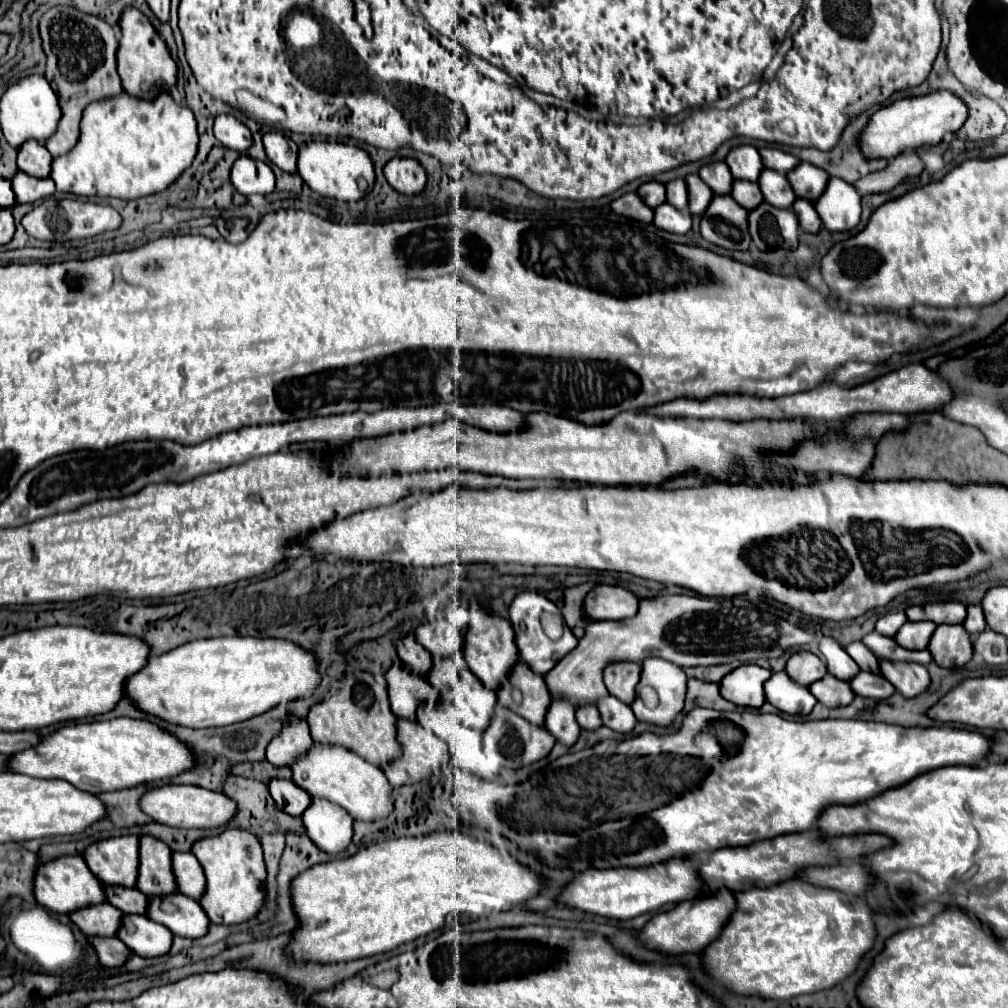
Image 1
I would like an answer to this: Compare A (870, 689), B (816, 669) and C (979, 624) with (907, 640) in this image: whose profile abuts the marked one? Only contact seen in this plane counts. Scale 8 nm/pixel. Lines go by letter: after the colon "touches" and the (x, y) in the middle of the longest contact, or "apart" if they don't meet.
A: apart
B: apart
C: apart

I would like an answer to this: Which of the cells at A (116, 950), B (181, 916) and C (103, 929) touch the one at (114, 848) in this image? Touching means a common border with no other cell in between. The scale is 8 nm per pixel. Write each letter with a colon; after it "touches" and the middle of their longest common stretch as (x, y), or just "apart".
A: apart
B: apart
C: apart

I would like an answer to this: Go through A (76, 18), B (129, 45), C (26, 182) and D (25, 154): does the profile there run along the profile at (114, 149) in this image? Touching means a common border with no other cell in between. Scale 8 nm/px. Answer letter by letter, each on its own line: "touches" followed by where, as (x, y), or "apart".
A: touches (81, 119)
B: touches (144, 99)
C: touches (54, 182)
D: touches (50, 167)

